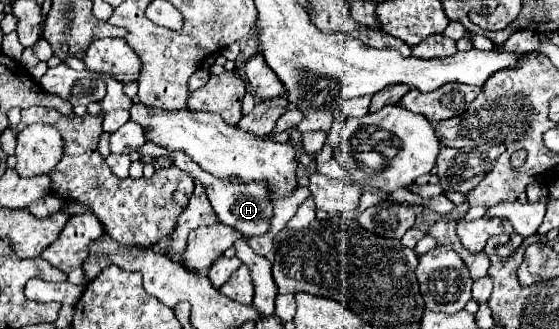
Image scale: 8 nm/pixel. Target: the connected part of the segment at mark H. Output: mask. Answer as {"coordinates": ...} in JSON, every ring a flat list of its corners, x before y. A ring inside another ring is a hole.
{"coordinates":[[145,143,141,149,139,149,141,155,151,155,151,157,167,157,167,159,173,159,173,163,183,169,185,173,189,173,191,177,197,177,199,181,203,181,205,189,207,189,207,197,211,201,211,207,213,211,217,213,219,221,225,223,225,225,231,225,235,227,237,231,241,231,245,237,251,237,251,235,263,235,269,231,269,219,273,215,273,203,269,199,269,191,267,191,267,183,231,183,231,181,223,181,223,179,217,179,209,173,205,173,195,161,189,159,189,155,185,151,171,151,171,149,165,149,157,143]]}

